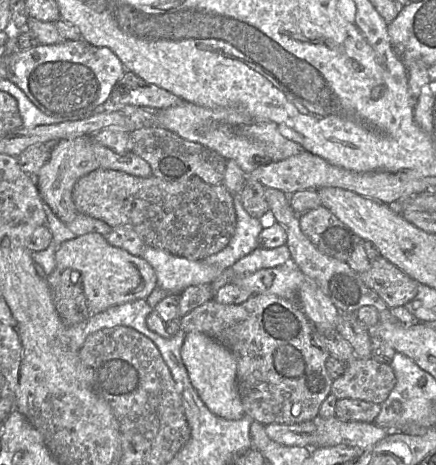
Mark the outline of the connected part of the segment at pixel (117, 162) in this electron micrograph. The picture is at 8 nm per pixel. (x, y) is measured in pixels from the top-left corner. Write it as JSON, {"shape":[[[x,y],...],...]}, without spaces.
{"shape":[[[85,136],[54,142],[48,161],[34,178],[43,202],[76,236],[99,233],[106,237],[112,229],[106,222],[78,212],[73,202],[72,193],[75,183],[81,177],[99,168],[121,171],[142,178],[152,176],[150,165],[140,156],[132,152],[119,154],[108,147],[95,143],[92,136]]]}

